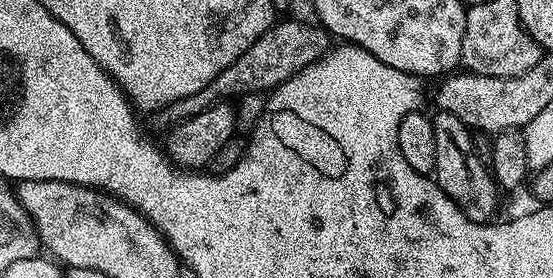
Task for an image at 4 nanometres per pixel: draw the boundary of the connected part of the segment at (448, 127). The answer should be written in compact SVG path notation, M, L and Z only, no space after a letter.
M438 111L433 116L434 132L436 133L436 165L432 175L438 187L444 189L446 196L458 206L468 217L477 223L489 223L498 211L498 195L500 188L494 182L493 174L487 164L474 152L474 139L470 128L466 127L458 117L452 113Z

